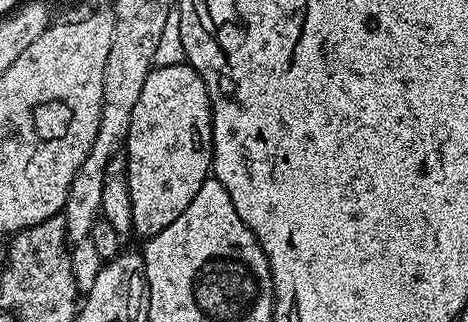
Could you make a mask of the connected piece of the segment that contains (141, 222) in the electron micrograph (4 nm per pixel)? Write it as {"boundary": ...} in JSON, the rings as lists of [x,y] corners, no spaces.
{"boundary":[[[158,64],[151,69],[148,80],[144,80],[144,89],[140,91],[140,100],[136,100],[136,108],[132,108],[132,124],[128,124],[128,136],[124,147],[126,159],[126,183],[130,189],[130,226],[138,234],[143,234],[143,239],[150,239],[153,234],[170,230],[182,217],[184,208],[196,200],[196,192],[200,192],[200,184],[211,177],[214,164],[214,125],[210,111],[210,97],[208,88],[204,88],[204,80],[188,64]]]}

